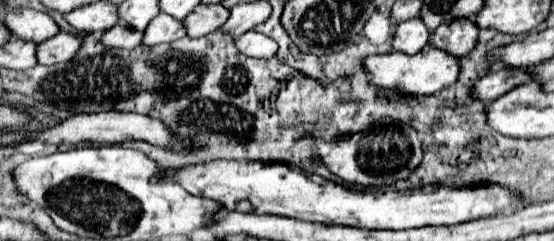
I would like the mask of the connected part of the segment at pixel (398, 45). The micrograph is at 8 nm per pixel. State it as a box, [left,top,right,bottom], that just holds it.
[392,17,430,55]

